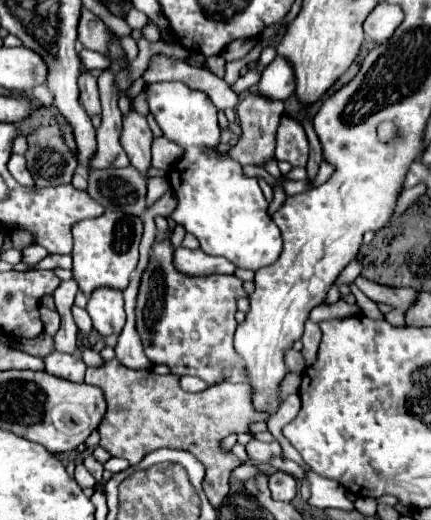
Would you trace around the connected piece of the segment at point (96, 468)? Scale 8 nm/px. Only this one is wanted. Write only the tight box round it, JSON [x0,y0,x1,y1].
[84,456,104,484]

